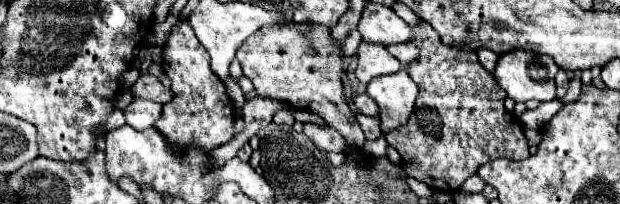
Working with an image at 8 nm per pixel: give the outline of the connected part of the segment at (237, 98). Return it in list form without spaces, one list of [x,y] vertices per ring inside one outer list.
[[[229,76],[227,80],[225,80],[225,86],[227,86],[227,92],[229,92],[229,96],[231,96],[231,100],[235,102],[235,106],[237,108],[241,108],[243,104],[245,104],[245,96],[243,96],[243,92],[241,92],[241,88],[239,88],[239,84]]]

